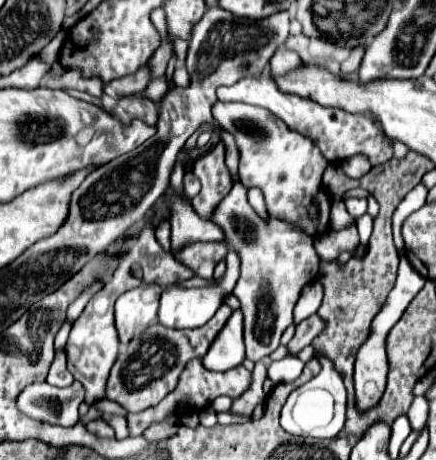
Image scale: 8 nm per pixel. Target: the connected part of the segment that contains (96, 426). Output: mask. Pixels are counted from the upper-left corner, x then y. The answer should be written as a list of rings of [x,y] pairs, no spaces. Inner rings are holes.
[[[104,419],[90,421],[90,423],[86,425],[86,429],[92,431],[92,433],[96,433],[98,437],[114,437],[114,429],[112,429]]]

